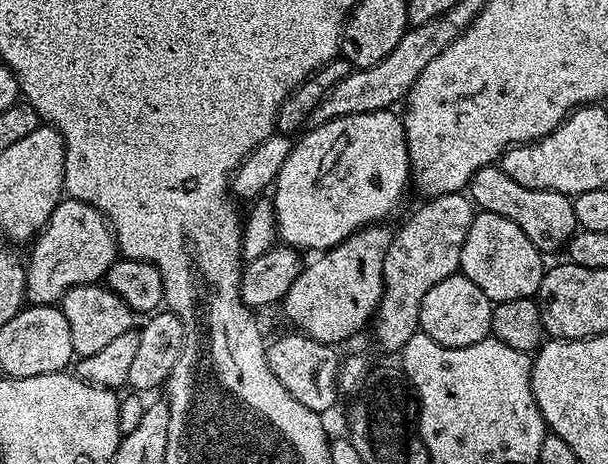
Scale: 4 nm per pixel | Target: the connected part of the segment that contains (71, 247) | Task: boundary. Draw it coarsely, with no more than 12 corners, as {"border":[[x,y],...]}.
{"border":[[66,196],[33,239],[26,302],[61,303],[119,257],[111,223]]}

